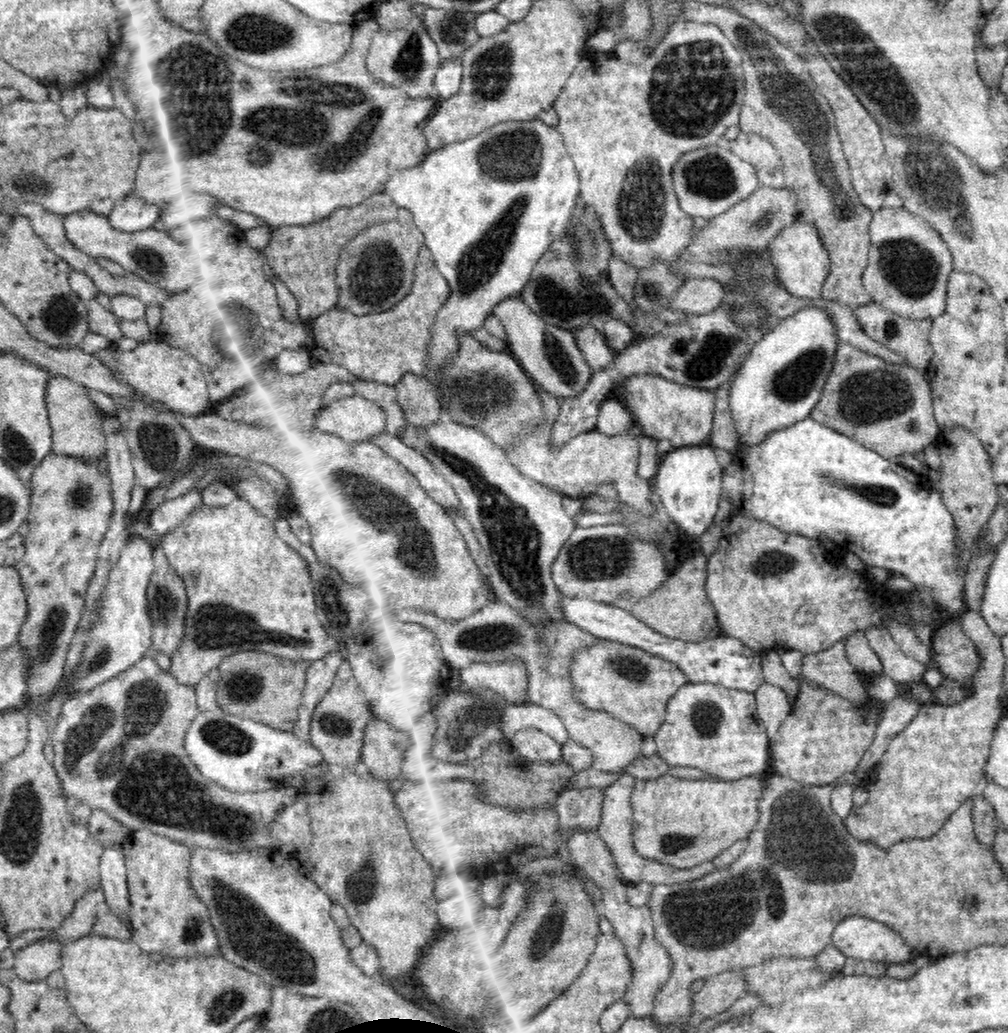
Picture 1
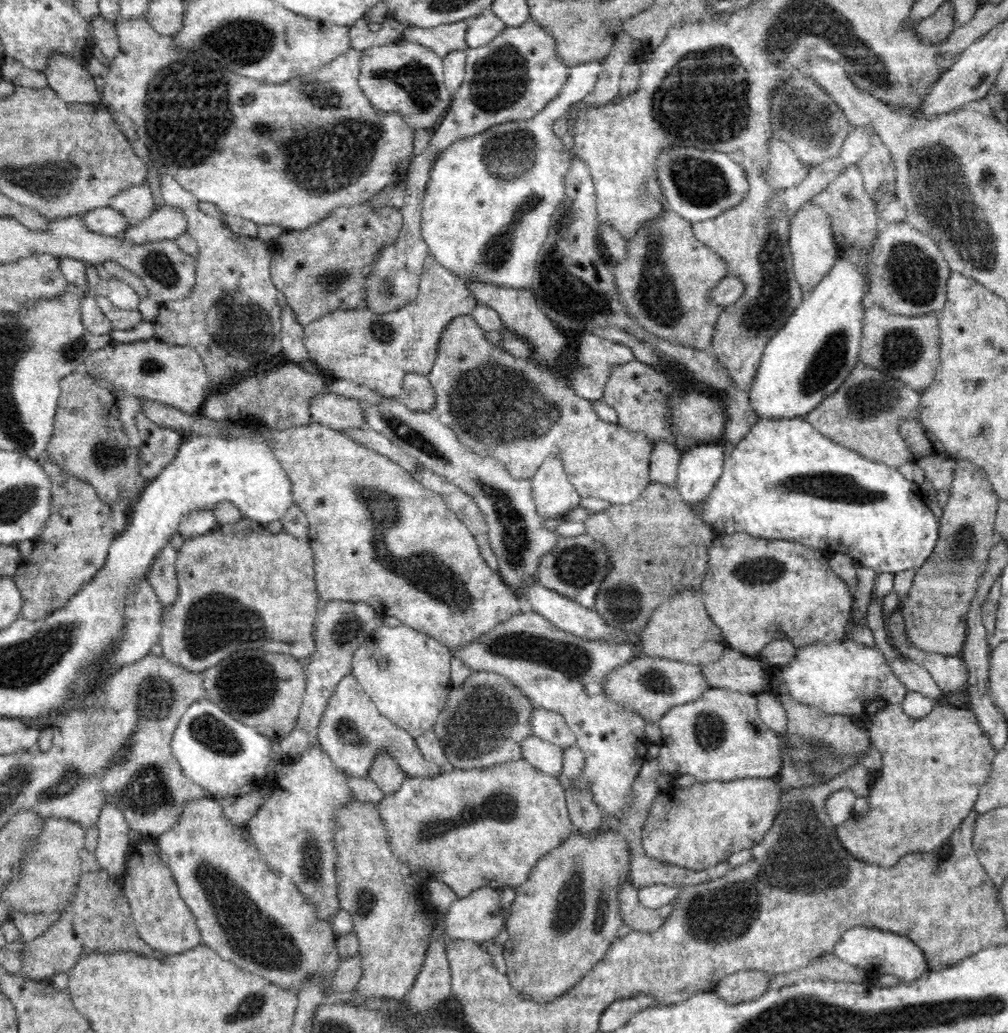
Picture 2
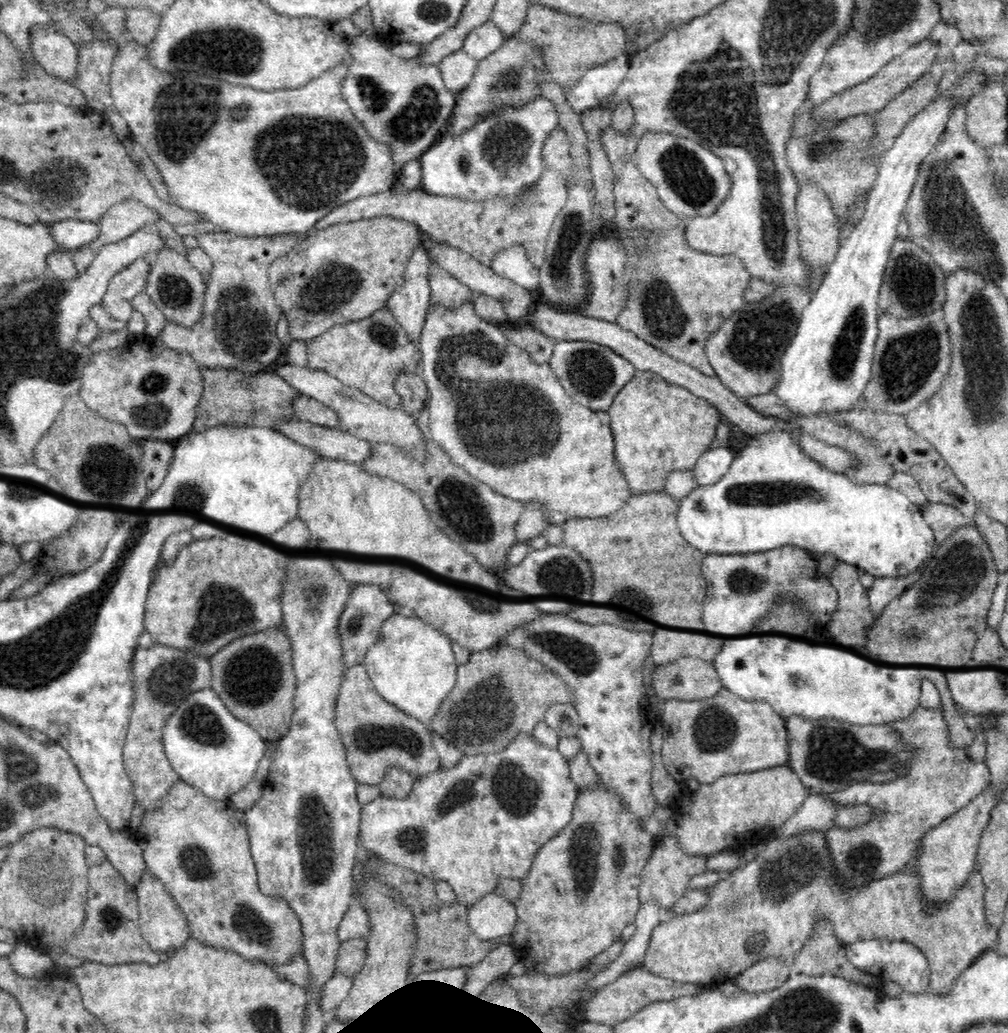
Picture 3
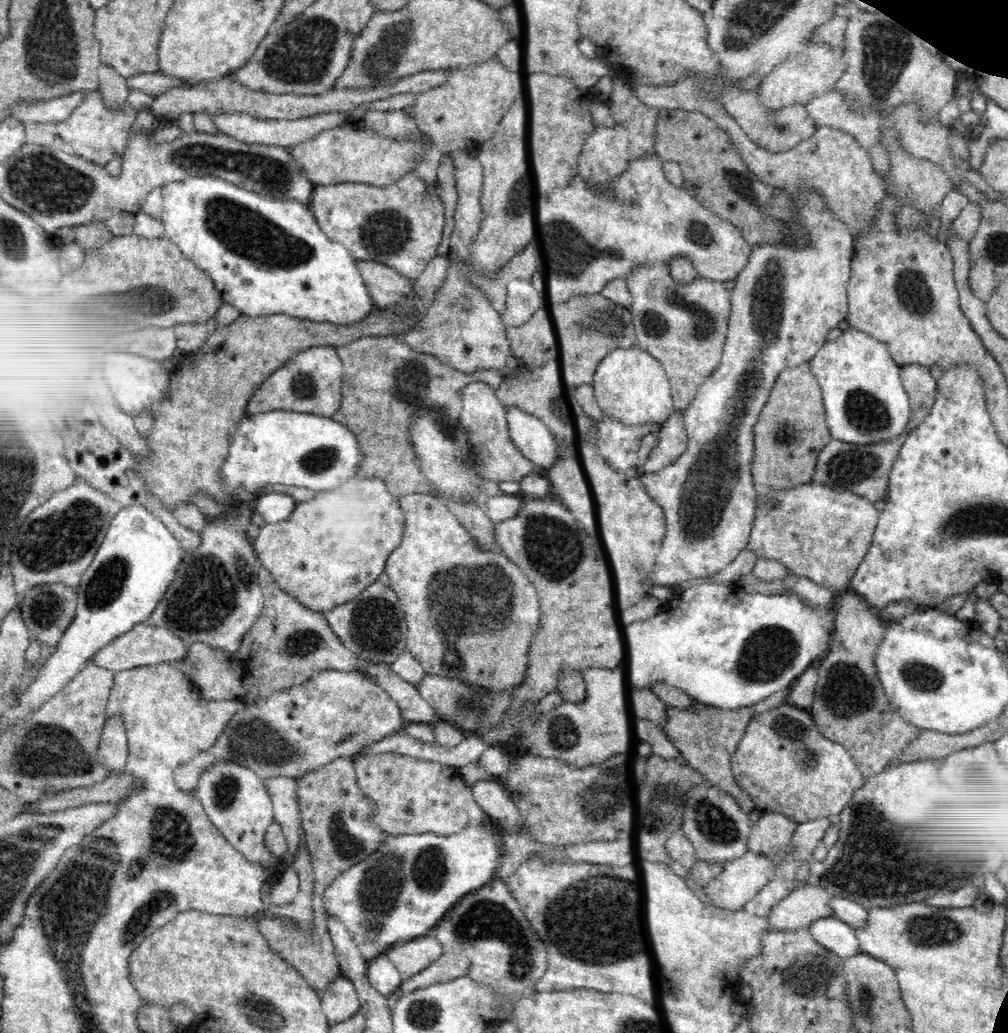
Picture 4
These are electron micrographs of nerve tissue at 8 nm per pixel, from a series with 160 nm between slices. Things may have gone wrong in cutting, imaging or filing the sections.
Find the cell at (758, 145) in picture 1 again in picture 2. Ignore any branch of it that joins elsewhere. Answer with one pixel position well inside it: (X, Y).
(785, 171)

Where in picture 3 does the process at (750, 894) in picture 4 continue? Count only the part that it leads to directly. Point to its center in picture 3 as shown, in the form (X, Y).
(117, 300)

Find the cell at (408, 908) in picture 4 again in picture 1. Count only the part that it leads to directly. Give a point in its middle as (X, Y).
(490, 206)

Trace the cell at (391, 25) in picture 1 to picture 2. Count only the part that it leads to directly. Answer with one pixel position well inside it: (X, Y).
(404, 78)

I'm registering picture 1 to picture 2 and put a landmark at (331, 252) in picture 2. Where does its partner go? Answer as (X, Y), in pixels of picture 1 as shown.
(330, 249)

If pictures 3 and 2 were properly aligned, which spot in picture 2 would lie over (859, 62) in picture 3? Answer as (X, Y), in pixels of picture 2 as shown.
(859, 60)

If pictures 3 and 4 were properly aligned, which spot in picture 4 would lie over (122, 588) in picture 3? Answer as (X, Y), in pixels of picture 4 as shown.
(887, 563)

